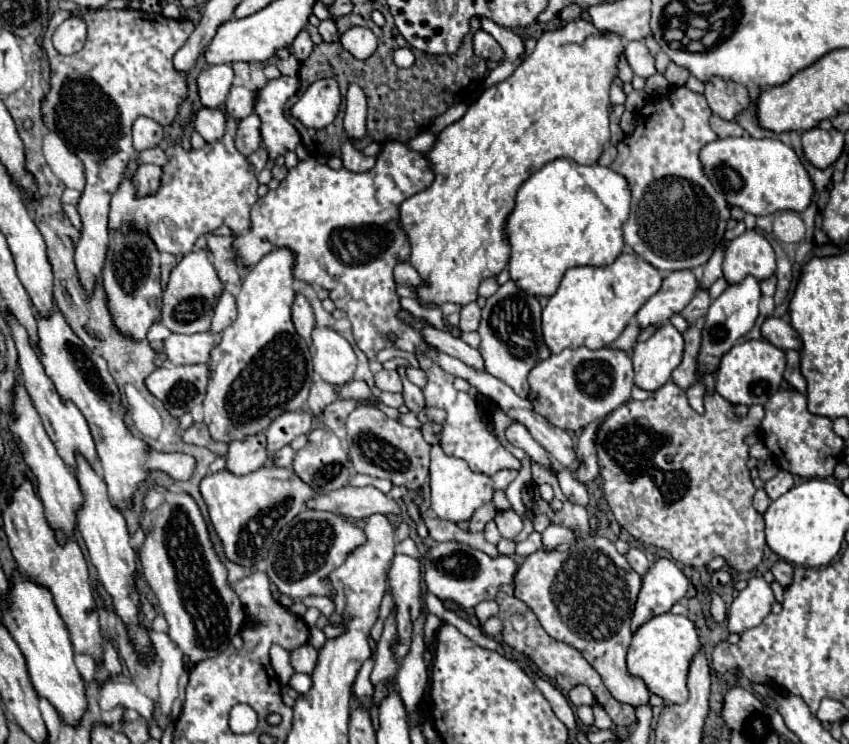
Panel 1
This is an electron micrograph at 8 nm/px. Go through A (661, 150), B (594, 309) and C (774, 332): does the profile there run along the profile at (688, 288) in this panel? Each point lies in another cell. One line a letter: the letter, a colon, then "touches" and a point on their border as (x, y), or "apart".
A: touches (679, 269)
B: touches (651, 296)
C: apart

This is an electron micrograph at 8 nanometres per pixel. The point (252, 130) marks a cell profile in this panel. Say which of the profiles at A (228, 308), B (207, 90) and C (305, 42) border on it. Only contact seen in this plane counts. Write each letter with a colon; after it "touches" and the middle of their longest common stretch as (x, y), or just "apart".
A: apart
B: apart
C: apart

